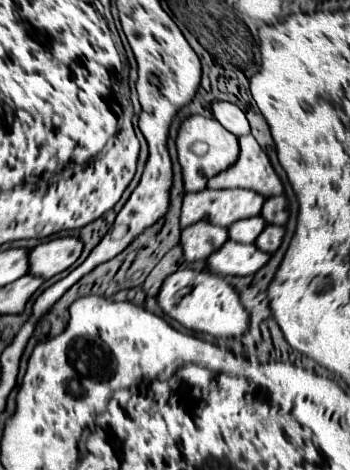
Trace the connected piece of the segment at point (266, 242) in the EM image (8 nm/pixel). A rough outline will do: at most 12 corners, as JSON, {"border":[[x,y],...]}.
{"border":[[266,225],[256,247],[272,255],[284,237],[284,227]]}

